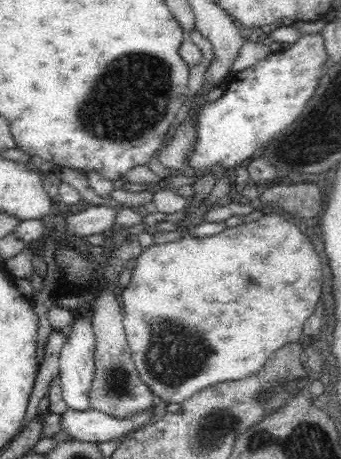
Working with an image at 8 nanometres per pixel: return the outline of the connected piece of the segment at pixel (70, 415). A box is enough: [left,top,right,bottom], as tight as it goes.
[60,407,152,443]

